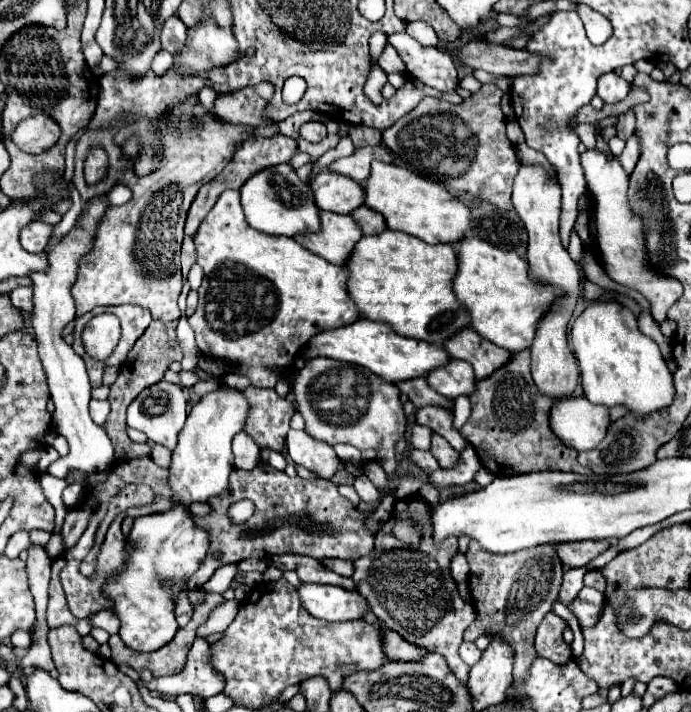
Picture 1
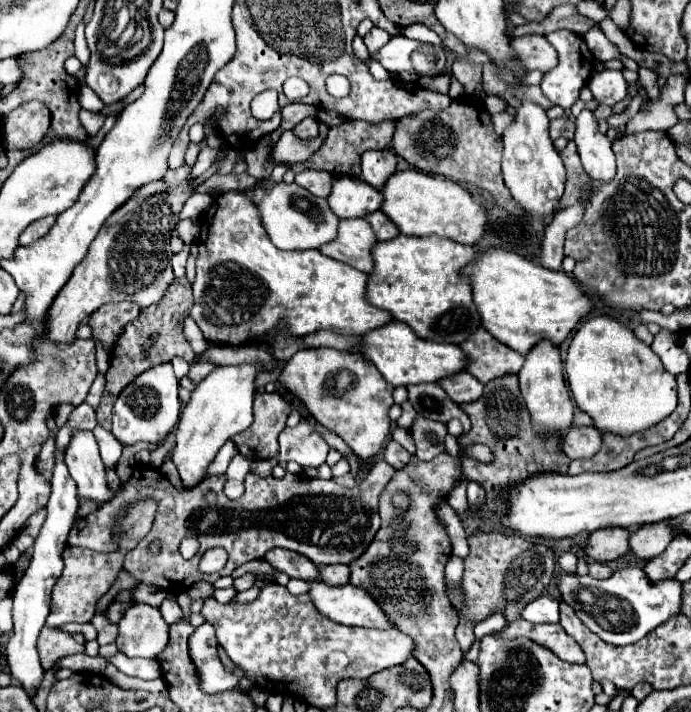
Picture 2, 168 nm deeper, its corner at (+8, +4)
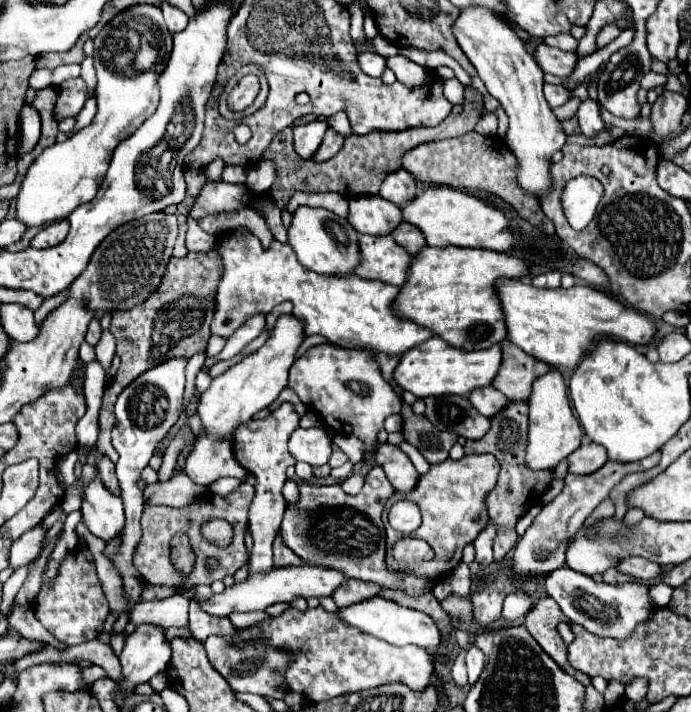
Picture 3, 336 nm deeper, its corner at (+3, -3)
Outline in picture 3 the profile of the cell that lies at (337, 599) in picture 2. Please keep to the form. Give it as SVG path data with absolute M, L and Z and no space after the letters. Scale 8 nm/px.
M372 598L372 600L360 602L360 604L342 608L342 610L338 610L338 616L346 624L356 626L358 630L368 632L368 634L372 634L380 640L386 640L394 646L414 644L414 646L420 646L420 648L428 650L430 654L434 654L440 646L440 630L428 614L416 612L416 610L410 610L410 608L402 608L396 602L390 602L390 600L384 600L384 598Z

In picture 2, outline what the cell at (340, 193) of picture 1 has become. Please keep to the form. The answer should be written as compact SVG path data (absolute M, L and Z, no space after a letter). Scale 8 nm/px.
M339 175L333 181L331 195L327 197L331 211L341 219L365 217L381 207L383 195L379 189L349 175Z

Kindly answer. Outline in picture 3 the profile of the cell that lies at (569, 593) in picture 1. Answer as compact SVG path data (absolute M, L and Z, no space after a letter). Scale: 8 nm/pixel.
M470 646L466 652L466 668L468 668L468 684L472 686L484 668L484 654L474 646Z

